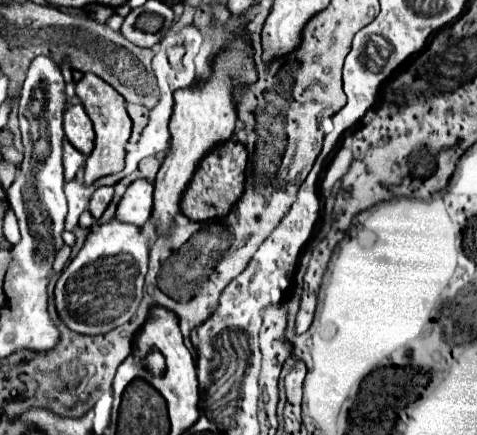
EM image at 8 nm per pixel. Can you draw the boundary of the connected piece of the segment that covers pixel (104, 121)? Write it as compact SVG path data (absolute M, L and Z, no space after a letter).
M83 74L83 78L75 84L75 94L79 96L81 104L85 106L87 114L93 122L95 134L97 134L95 148L85 160L83 182L89 186L89 184L93 184L95 180L99 180L103 176L115 174L115 172L125 168L125 144L131 136L131 118L127 114L123 96L119 96L119 92L115 92L115 88L111 88L105 80L101 80L95 74Z

